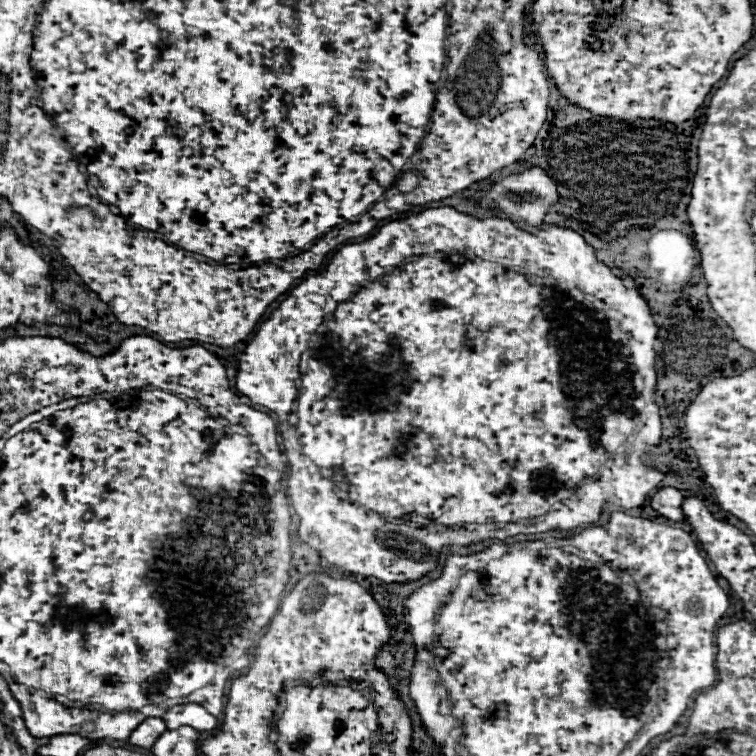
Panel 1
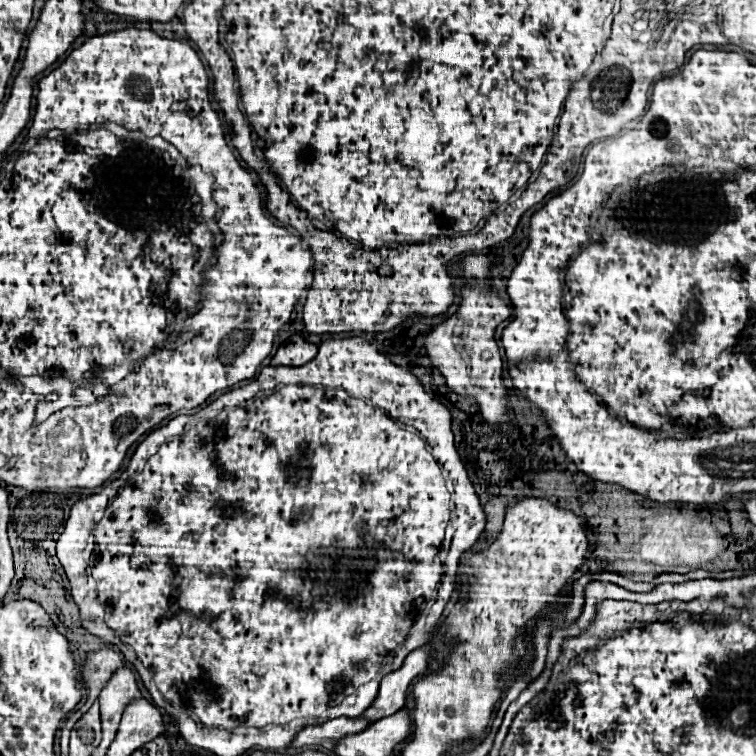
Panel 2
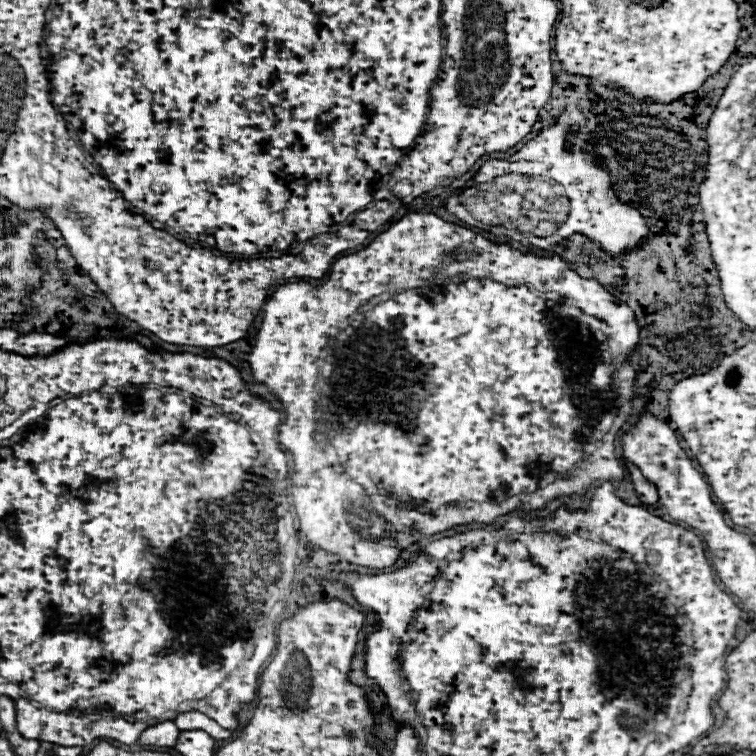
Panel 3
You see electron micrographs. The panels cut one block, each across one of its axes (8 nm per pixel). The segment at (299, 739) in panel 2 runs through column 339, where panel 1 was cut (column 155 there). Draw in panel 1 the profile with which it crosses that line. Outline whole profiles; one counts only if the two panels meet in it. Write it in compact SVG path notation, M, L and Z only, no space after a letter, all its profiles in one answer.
M146 718L132 734L130 734L130 744L140 746L140 748L152 748L158 736L166 732L166 724L162 718Z

